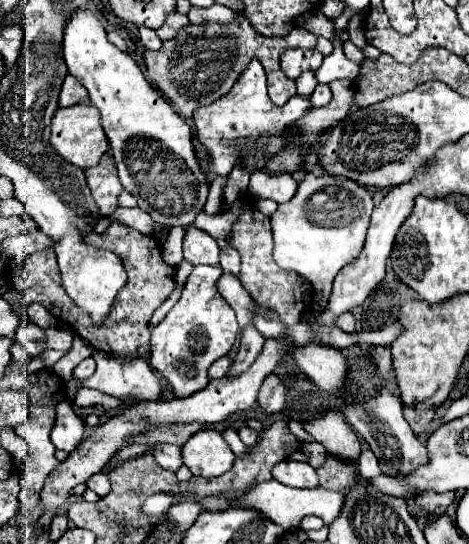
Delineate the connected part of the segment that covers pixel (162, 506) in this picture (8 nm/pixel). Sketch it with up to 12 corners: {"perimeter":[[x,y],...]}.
{"perimeter":[[152,494],[142,512],[162,516],[182,498],[176,494]]}

